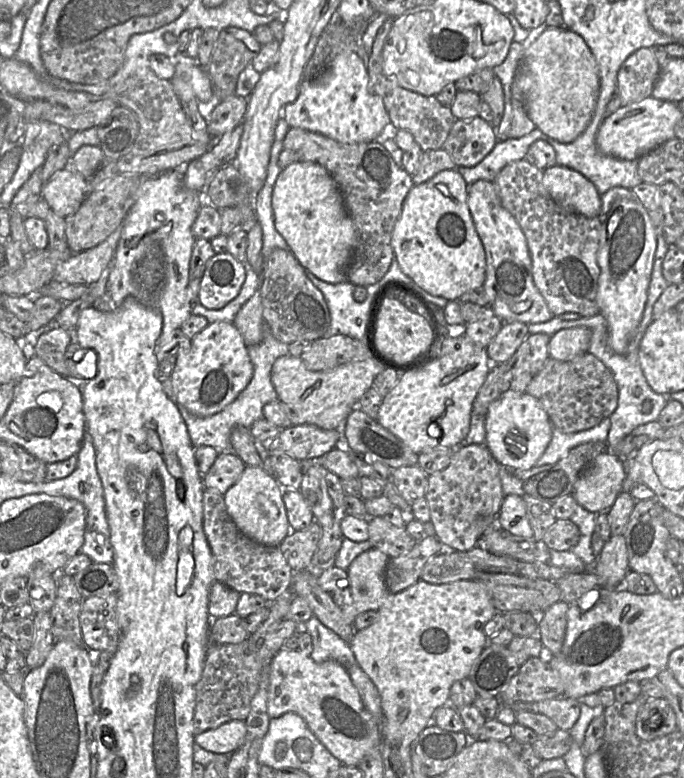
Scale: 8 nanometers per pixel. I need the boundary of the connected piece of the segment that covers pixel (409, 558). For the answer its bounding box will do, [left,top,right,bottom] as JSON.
[385,535,443,594]

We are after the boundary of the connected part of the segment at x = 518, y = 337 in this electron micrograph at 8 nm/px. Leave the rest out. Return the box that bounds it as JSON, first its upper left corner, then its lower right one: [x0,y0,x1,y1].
[486,322,531,363]

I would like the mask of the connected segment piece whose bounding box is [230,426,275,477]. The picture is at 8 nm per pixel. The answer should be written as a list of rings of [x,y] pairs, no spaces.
[[[234,427],[230,440],[234,453],[241,458],[246,466],[259,467],[270,476],[275,477],[267,443],[262,443],[256,439],[249,428]]]

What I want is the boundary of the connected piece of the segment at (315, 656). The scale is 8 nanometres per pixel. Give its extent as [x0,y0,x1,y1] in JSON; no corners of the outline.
[298,615,357,669]

